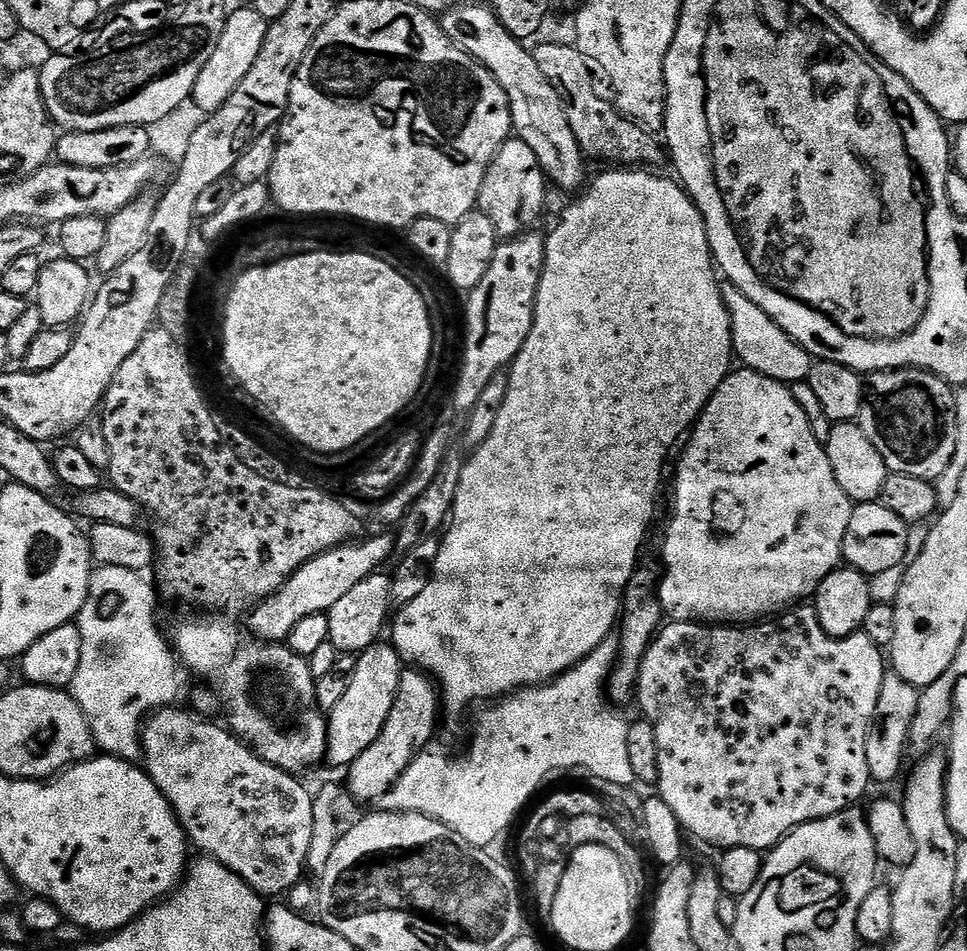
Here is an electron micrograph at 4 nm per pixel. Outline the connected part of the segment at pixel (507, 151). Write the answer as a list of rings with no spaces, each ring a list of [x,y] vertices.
[[[510,138],[498,150],[488,168],[478,208],[486,214],[486,218],[490,218],[490,222],[494,222],[494,230],[498,230],[502,238],[516,238],[536,226],[540,215],[545,215],[544,203],[549,190],[550,184],[540,169],[538,154],[534,154],[526,142]]]

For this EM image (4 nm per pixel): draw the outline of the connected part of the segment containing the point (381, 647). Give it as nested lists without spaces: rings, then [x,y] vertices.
[[[377,642],[370,645],[366,651],[355,657],[356,665],[352,668],[352,676],[347,677],[348,689],[342,694],[338,706],[327,713],[328,721],[328,750],[327,763],[332,763],[340,770],[347,769],[353,764],[382,734],[382,726],[386,726],[386,717],[390,714],[390,706],[394,706],[394,694],[398,694],[398,678],[402,671],[402,661],[396,649],[388,642]]]

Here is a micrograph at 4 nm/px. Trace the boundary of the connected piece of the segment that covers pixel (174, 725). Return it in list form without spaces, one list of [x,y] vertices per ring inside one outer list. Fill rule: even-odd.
[[[169,706],[167,708],[160,709],[159,712],[153,712],[151,716],[147,717],[147,719],[143,721],[143,724],[142,724],[142,764],[148,773],[148,777],[150,777],[151,780],[153,780],[156,783],[156,785],[158,786],[158,790],[168,800],[168,804],[170,805],[170,807],[172,807],[172,811],[175,812],[177,820],[180,821],[180,827],[183,828],[184,835],[190,841],[191,847],[195,849],[195,851],[196,851],[196,848],[198,851],[200,851],[197,853],[203,854],[205,857],[216,860],[222,866],[226,866],[227,868],[229,868],[229,870],[231,870],[234,874],[238,874],[240,877],[242,877],[242,879],[244,879],[244,881],[247,882],[247,884],[249,884],[249,886],[252,887],[254,891],[260,893],[261,897],[264,897],[264,898],[269,898],[268,896],[276,896],[272,898],[283,897],[285,894],[291,892],[292,889],[295,888],[297,884],[301,883],[303,876],[300,876],[300,875],[302,875],[303,872],[306,872],[306,869],[308,868],[308,855],[310,854],[310,842],[314,838],[314,806],[312,805],[312,801],[314,799],[313,793],[311,794],[308,793],[307,790],[304,789],[303,786],[300,785],[298,781],[296,781],[299,779],[297,779],[297,777],[293,775],[293,773],[284,772],[278,766],[274,766],[270,762],[266,762],[260,756],[256,755],[256,753],[253,752],[252,749],[249,748],[248,745],[245,744],[244,741],[241,740],[239,736],[233,734],[231,731],[229,731],[227,727],[221,726],[221,728],[219,728],[219,726],[216,724],[207,724],[207,722],[204,721],[207,719],[201,718],[199,715],[193,714],[191,711],[188,711],[188,712],[183,712],[183,710],[180,709],[180,706]]]

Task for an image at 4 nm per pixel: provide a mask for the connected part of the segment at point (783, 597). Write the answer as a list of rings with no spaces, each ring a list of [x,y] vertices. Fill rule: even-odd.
[[[741,367],[728,373],[726,379],[714,390],[707,406],[700,414],[687,437],[688,445],[680,456],[680,465],[676,468],[676,489],[672,492],[672,517],[664,528],[664,568],[658,585],[660,604],[665,617],[672,622],[703,622],[709,626],[748,626],[753,622],[764,622],[807,598],[815,597],[818,586],[836,568],[841,567],[844,555],[846,526],[850,526],[850,514],[854,502],[838,486],[834,470],[830,470],[830,458],[824,445],[814,438],[802,406],[794,402],[789,385],[780,384],[774,378]]]

